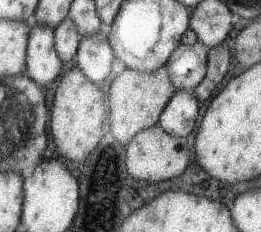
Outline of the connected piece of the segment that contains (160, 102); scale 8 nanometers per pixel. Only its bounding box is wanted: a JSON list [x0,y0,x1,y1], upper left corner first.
[108,65,176,147]

